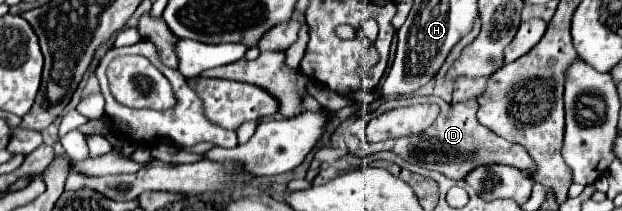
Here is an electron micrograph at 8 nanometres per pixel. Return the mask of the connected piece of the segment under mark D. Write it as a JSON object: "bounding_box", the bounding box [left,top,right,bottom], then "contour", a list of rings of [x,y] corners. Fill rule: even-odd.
{"bounding_box":[370,97,534,179],"contour":[[[434,97],[434,103],[440,107],[440,115],[430,125],[422,135],[412,135],[412,137],[402,137],[402,139],[388,139],[382,143],[374,143],[370,149],[372,153],[376,151],[392,151],[398,157],[402,157],[408,163],[416,163],[420,167],[426,167],[430,171],[438,171],[450,179],[464,179],[474,167],[478,165],[492,165],[492,163],[504,163],[522,169],[524,173],[530,175],[530,169],[534,167],[534,161],[526,153],[524,147],[516,143],[508,143],[506,139],[494,135],[488,127],[480,125],[476,119],[476,109],[478,103],[476,99],[470,99],[466,103],[444,103],[442,99]]]}

